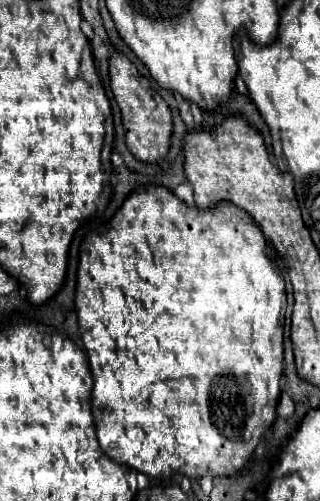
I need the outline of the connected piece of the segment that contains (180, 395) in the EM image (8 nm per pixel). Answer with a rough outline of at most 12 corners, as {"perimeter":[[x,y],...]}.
{"perimeter":[[163,186],[81,246],[103,452],[243,472],[285,280],[233,204]]}

